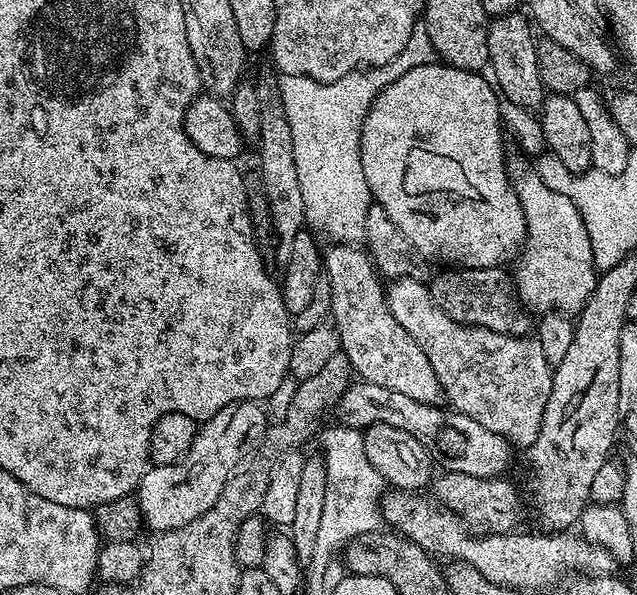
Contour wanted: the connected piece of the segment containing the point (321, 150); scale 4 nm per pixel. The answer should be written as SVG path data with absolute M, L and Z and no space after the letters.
M418 27L410 35L410 39L406 39L406 47L398 51L396 58L390 63L379 66L375 71L357 71L350 75L342 75L342 79L330 83L315 81L306 75L279 74L280 102L286 111L286 119L290 123L290 135L294 141L294 163L298 169L298 183L302 187L304 219L309 226L313 225L311 228L321 238L333 237L330 239L336 243L363 242L370 194L360 158L360 128L366 119L368 108L371 107L373 99L380 94L381 89L394 83L394 79L406 75L406 71L414 67L431 65L436 60L430 35L426 35L423 27Z

